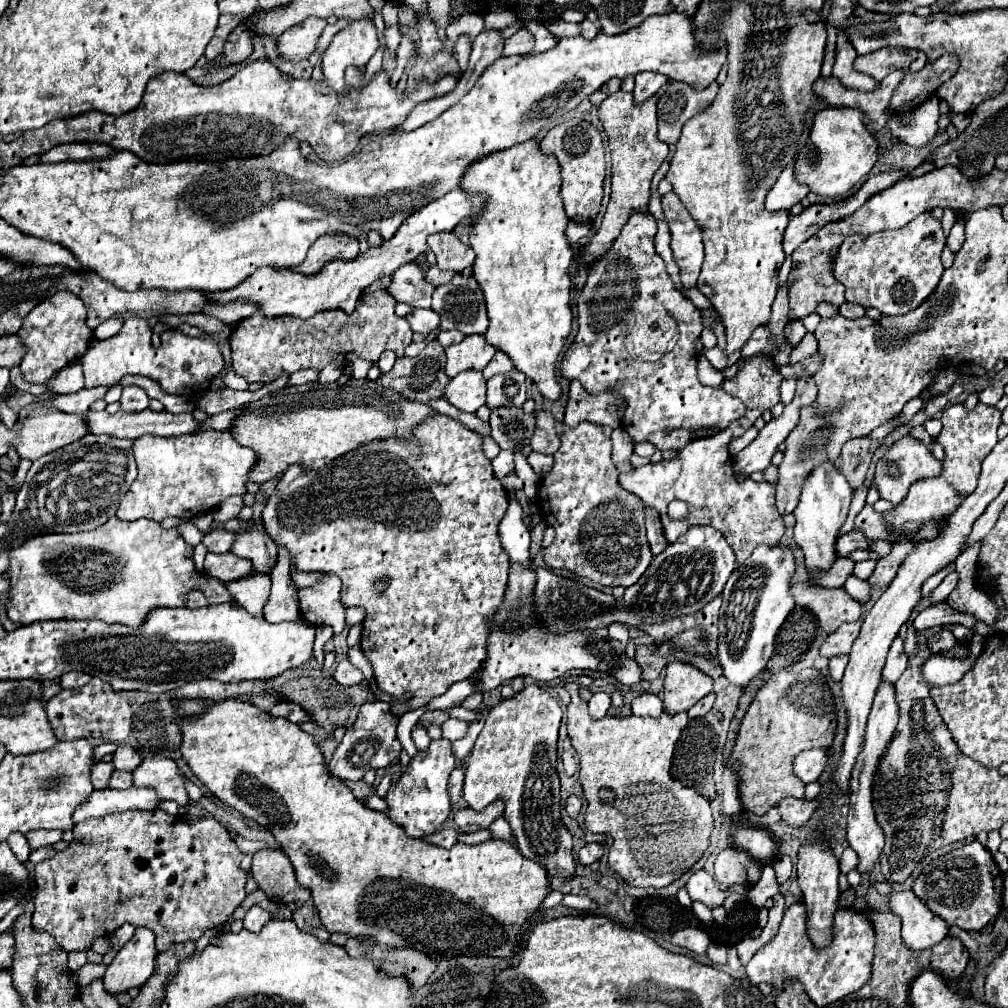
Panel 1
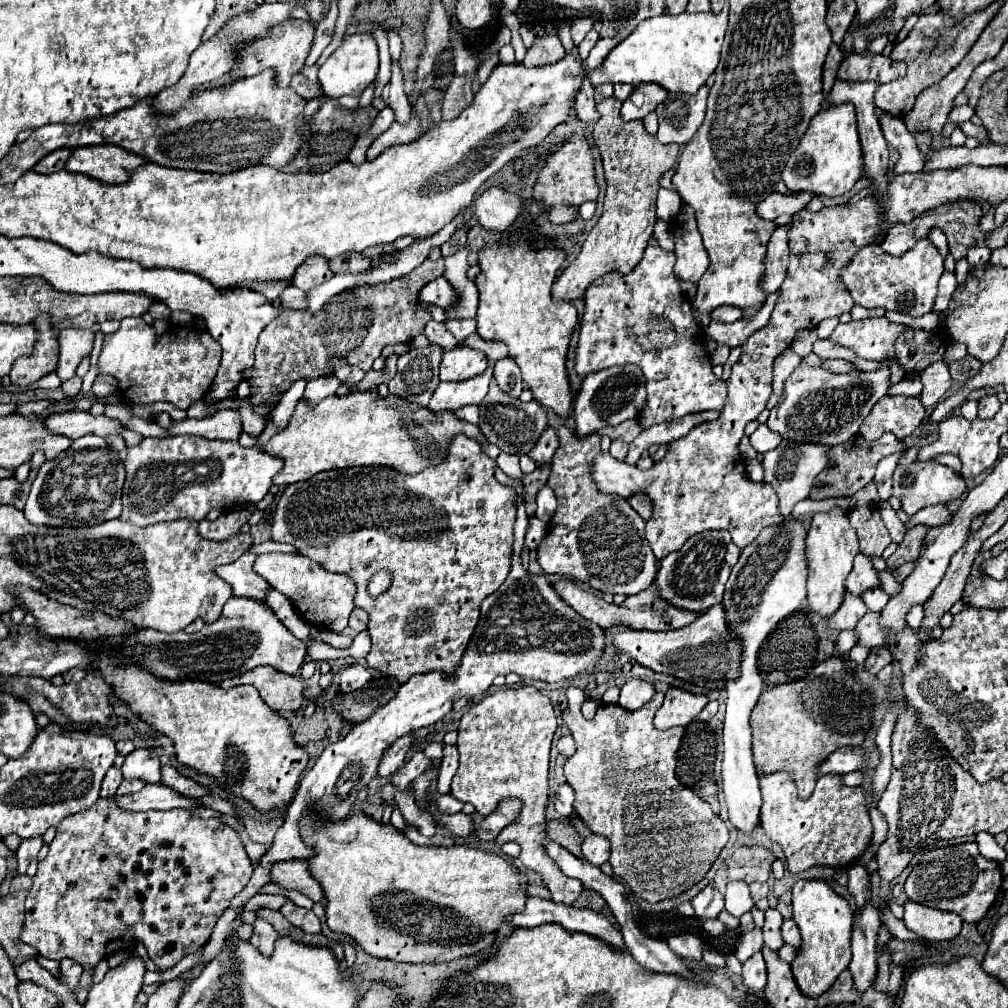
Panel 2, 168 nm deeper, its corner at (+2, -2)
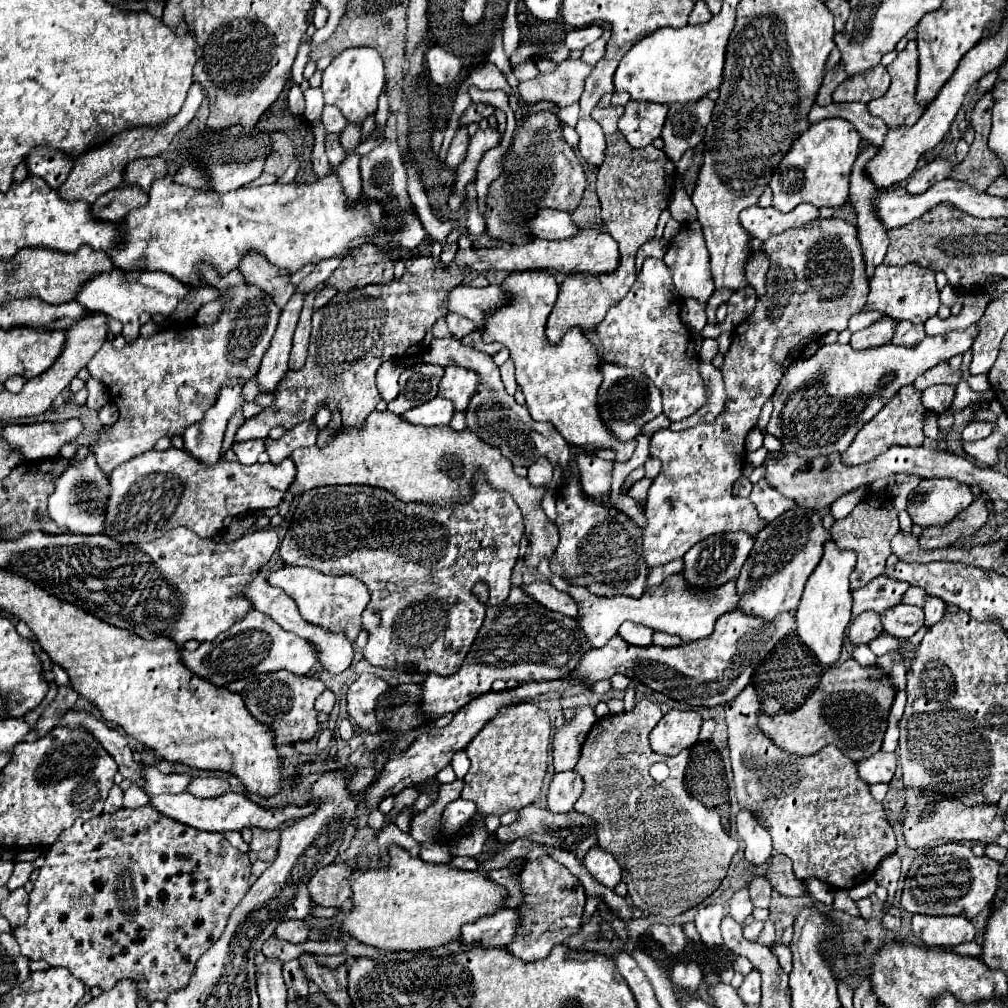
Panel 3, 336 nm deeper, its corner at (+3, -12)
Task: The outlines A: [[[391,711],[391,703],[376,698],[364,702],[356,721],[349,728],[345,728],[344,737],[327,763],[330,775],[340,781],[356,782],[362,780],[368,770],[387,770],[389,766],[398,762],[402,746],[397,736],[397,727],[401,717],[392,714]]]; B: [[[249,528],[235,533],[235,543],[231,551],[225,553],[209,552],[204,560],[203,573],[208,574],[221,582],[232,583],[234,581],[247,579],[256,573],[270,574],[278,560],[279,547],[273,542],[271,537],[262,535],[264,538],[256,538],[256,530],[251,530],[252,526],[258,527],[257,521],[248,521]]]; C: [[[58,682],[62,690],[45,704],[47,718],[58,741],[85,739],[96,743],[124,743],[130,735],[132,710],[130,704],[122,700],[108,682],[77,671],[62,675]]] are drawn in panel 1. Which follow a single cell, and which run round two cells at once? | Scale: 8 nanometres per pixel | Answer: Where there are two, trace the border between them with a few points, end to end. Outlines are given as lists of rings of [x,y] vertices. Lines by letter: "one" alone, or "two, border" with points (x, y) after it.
A: one
B: two, border (231, 552), (250, 560), (253, 570)
C: two, border (92, 677), (90, 681), (78, 687), (61, 688)

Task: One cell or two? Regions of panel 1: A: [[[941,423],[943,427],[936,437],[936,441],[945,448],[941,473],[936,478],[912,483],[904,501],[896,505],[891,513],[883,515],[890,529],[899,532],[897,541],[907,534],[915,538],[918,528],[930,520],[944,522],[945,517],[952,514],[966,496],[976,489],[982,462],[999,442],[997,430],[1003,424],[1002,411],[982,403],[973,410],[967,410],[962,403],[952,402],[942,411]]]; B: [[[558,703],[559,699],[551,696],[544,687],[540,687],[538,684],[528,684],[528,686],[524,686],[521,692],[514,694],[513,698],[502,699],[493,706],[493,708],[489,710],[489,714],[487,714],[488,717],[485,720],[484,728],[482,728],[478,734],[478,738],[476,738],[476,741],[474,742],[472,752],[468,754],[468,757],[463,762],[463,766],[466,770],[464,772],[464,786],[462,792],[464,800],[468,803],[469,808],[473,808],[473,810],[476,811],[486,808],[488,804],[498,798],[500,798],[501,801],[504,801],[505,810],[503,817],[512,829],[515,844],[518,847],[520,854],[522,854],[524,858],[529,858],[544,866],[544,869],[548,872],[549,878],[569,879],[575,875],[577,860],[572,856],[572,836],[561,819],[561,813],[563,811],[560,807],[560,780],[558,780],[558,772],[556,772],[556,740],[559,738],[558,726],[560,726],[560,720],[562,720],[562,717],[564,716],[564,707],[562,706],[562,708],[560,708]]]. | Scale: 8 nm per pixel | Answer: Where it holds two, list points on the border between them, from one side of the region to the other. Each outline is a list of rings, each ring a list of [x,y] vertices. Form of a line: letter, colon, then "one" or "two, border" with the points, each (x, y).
A: one
B: one

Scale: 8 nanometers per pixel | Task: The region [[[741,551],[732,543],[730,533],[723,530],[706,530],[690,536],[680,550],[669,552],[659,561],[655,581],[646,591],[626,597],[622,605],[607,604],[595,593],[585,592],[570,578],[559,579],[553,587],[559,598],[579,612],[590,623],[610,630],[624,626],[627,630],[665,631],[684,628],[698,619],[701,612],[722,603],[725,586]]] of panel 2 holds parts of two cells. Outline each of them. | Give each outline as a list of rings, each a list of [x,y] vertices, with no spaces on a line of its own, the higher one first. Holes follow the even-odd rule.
[[[706,530],[690,536],[680,550],[669,552],[659,561],[653,582],[656,594],[671,607],[679,608],[679,611],[701,613],[717,606],[722,603],[730,571],[740,554],[727,531]]]
[[[570,578],[559,579],[558,582],[554,582],[553,587],[558,597],[566,601],[568,606],[579,612],[590,623],[597,624],[599,628],[604,630],[610,630],[614,626],[624,626],[627,630],[639,631],[677,630],[691,624],[700,616],[698,612],[679,611],[679,608],[671,607],[670,604],[663,602],[662,599],[659,599],[659,595],[656,594],[655,585],[650,585],[646,591],[636,595],[627,596],[626,601],[620,606],[607,604],[604,599],[595,593],[585,592],[576,586]]]

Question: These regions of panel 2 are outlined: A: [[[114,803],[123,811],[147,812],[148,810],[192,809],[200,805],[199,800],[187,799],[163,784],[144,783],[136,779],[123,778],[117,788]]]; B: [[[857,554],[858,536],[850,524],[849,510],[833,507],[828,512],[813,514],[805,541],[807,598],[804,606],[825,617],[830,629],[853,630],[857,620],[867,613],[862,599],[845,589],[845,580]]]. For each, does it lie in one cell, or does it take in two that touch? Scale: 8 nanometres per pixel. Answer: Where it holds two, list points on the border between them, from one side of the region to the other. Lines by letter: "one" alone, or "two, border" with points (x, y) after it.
A: two, border (145, 783), (137, 791), (117, 795)
B: two, border (846, 591), (841, 603), (826, 618)

